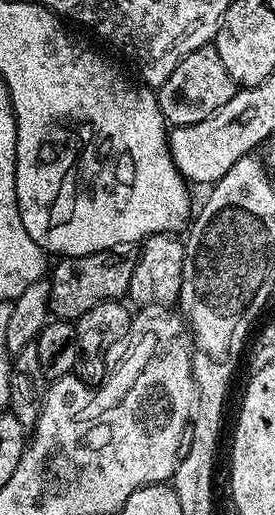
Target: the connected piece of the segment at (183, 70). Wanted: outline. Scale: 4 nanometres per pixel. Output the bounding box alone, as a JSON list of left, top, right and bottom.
[156,43,239,126]

